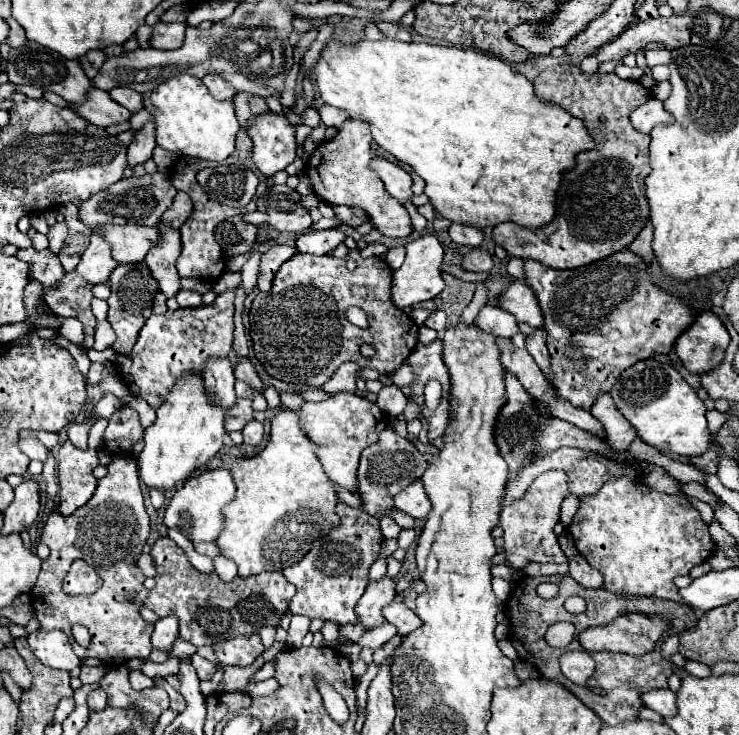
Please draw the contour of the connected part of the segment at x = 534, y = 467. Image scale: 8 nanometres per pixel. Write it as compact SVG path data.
M561 447L545 457L539 457L537 461L533 461L531 465L527 465L525 469L521 469L521 473L517 473L517 477L513 477L513 481L507 481L507 493L505 493L505 505L509 505L511 501L519 499L527 487L531 485L531 481L535 477L539 477L541 473L549 471L549 469L561 469L567 473L569 477L569 489L573 495L577 497L589 497L589 495L595 495L601 485L605 485L605 481L611 481L613 477L637 477L637 471L633 469L633 465L623 465L623 463L613 463L613 461L607 461L595 453L587 453L587 451L581 451L581 449L569 449L569 447Z

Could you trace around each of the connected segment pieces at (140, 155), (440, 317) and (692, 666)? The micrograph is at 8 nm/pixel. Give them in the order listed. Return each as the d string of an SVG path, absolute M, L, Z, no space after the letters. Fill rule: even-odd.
M149 121L139 133L135 133L133 143L127 147L127 165L135 167L139 163L145 163L155 149L155 127Z
M441 309L433 311L433 313L431 313L431 315L425 319L425 327L435 329L435 331L445 329L445 327L447 327L447 323L445 323L445 311L441 311Z
M687 660L684 669L691 675L699 678L705 678L712 675L711 668L697 661Z

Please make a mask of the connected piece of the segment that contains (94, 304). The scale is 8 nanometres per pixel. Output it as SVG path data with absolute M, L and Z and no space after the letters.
M93 298L91 301L91 310L97 320L101 321L107 319L108 304L106 300Z

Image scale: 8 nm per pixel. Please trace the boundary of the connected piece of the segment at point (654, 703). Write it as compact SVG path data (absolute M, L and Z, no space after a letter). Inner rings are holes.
M653 689L653 691L647 691L647 693L643 693L641 699L643 699L643 703L649 709L657 711L665 719L673 717L677 713L677 705L675 705L677 695L671 689Z

